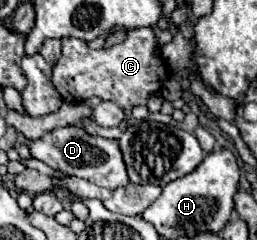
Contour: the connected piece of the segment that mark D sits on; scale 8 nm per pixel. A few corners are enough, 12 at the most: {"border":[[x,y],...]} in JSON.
{"border":[[54,128],[32,158],[116,190],[130,184],[118,140]]}

